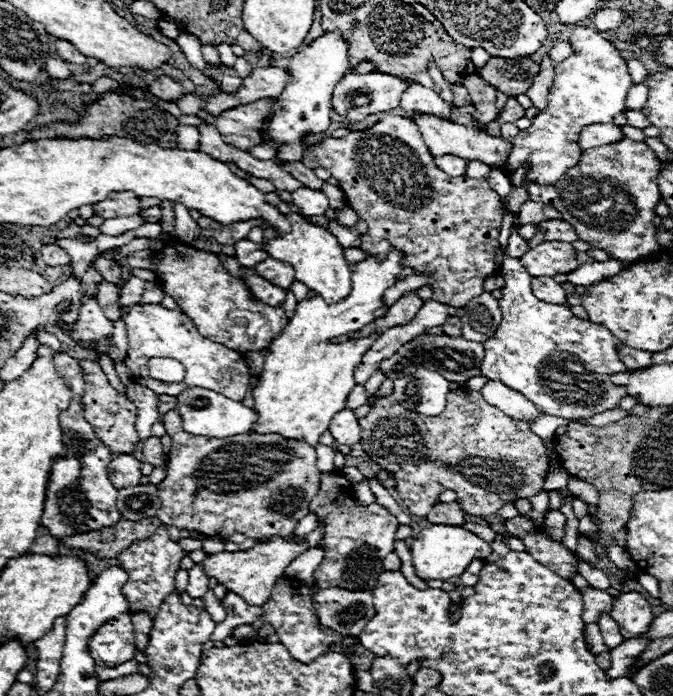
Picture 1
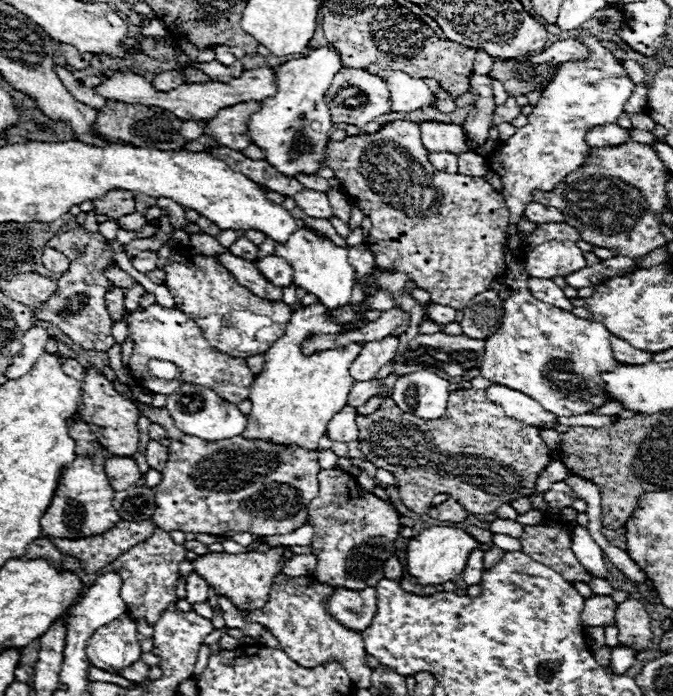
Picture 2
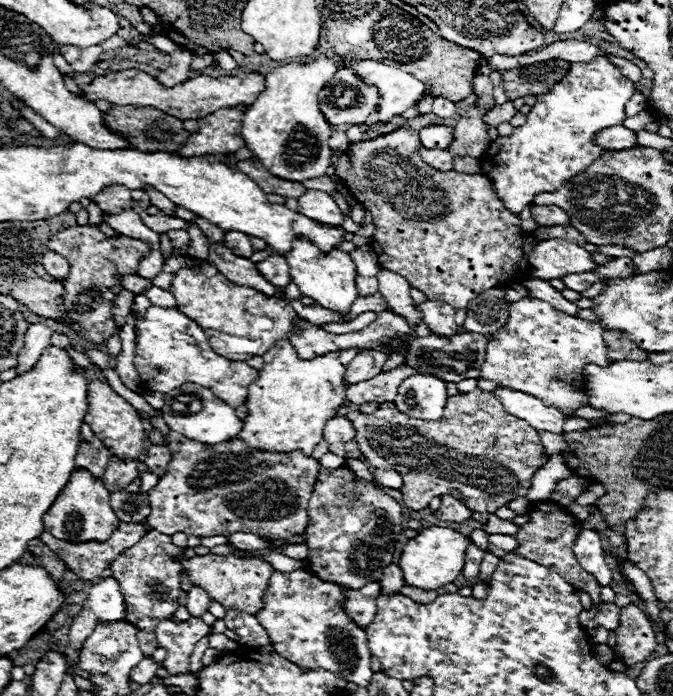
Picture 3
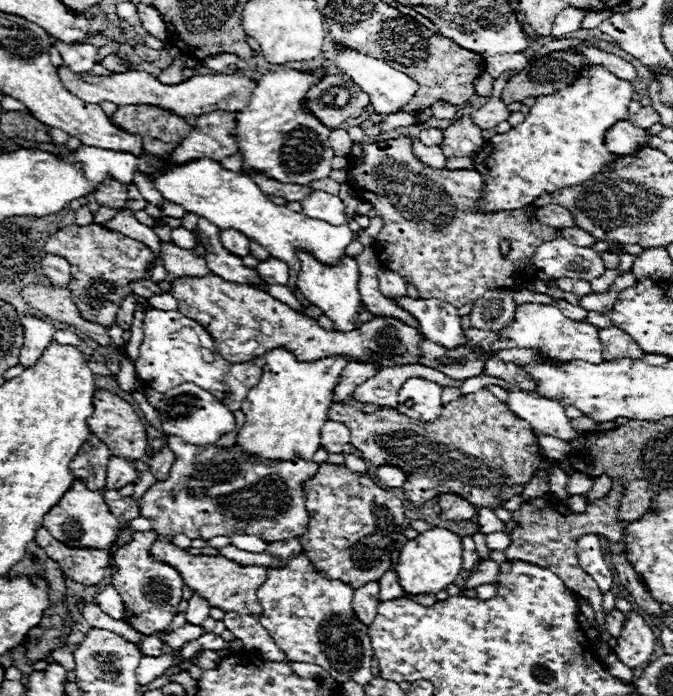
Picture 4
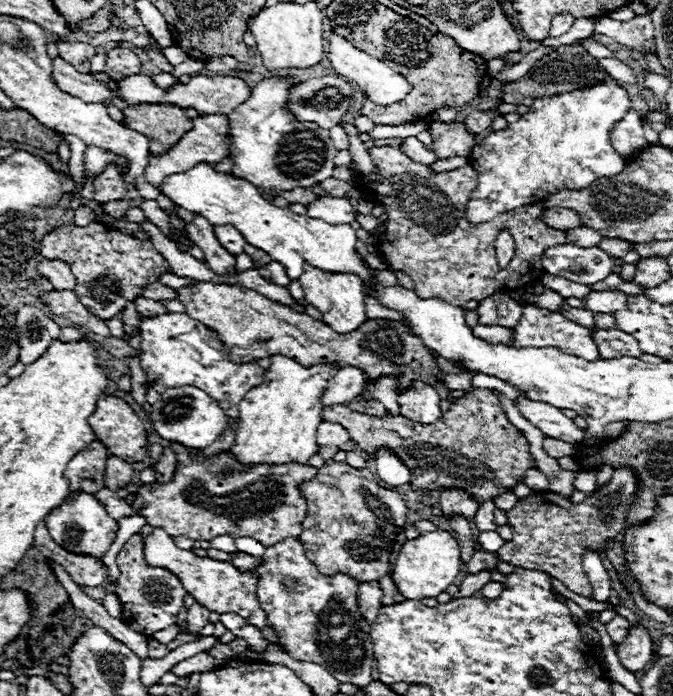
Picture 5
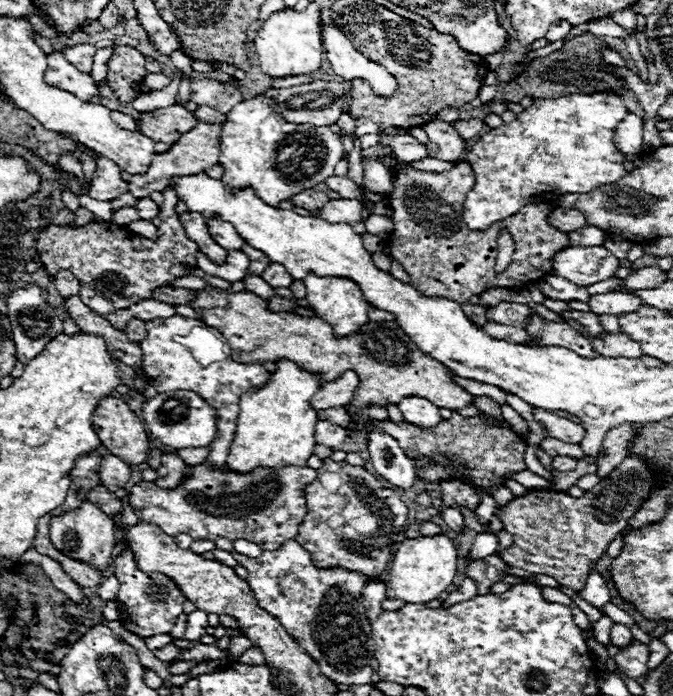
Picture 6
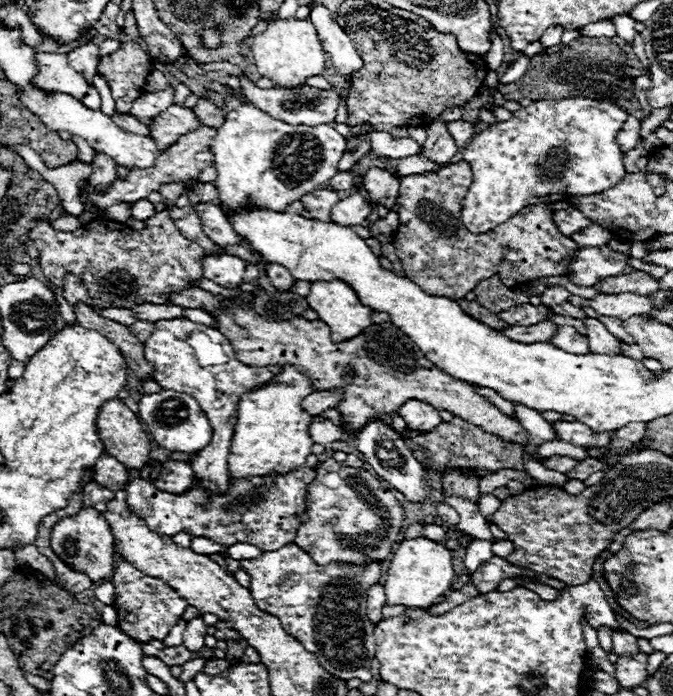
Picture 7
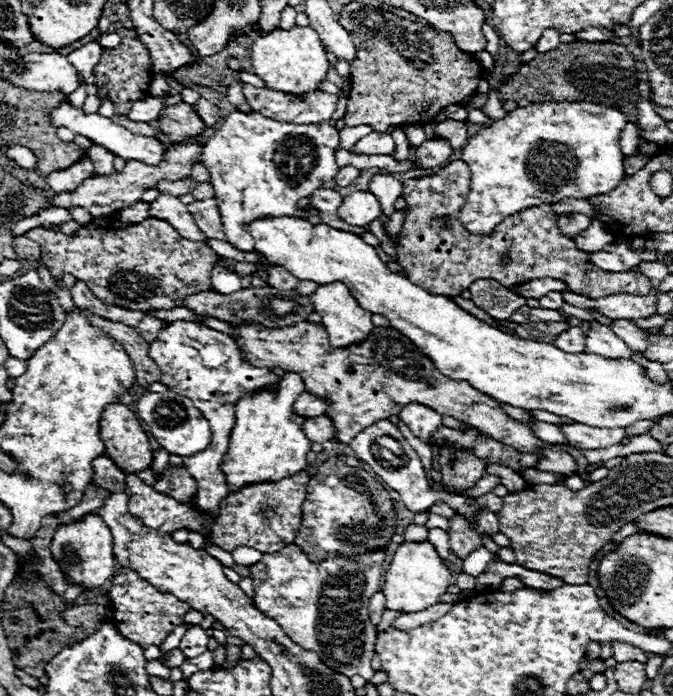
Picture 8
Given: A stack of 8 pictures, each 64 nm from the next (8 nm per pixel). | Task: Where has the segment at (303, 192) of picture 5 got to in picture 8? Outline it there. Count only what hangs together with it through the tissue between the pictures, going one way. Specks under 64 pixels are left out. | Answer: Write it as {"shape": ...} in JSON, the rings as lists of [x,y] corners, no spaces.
{"shape":[[[318,188],[316,192],[310,194],[310,204],[312,208],[316,208],[320,212],[320,218],[324,224],[332,224],[332,228],[344,228],[348,232],[356,232],[358,236],[362,236],[366,232],[366,228],[358,228],[358,226],[350,226],[346,224],[340,216],[338,216],[338,208],[342,204],[342,196],[336,190],[330,188]]]}

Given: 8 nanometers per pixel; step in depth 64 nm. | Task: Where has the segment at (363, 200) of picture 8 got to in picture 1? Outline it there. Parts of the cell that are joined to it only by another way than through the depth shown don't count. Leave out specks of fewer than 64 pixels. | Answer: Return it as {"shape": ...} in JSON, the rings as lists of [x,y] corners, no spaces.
{"shape":[[[300,188],[292,192],[292,204],[298,206],[306,216],[320,216],[328,210],[328,198],[320,190]]]}

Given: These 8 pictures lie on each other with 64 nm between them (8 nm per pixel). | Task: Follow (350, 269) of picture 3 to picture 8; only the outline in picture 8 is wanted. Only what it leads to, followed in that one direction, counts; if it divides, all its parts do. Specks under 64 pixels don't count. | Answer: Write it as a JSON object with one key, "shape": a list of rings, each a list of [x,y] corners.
{"shape":[[[340,282],[324,284],[310,296],[310,300],[316,304],[316,312],[322,316],[322,324],[328,332],[328,342],[332,344],[332,348],[348,348],[348,346],[360,344],[362,340],[366,340],[370,336],[370,332],[374,328],[372,312],[358,306],[358,302],[354,300],[348,286],[344,286]]]}

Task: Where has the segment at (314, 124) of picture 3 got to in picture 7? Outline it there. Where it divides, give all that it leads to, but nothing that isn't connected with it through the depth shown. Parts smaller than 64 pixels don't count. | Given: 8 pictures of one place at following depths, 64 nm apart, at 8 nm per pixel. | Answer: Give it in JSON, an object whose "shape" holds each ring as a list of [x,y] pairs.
{"shape":[[[242,104],[226,114],[210,146],[214,154],[212,166],[216,168],[214,186],[218,188],[220,204],[232,212],[244,208],[248,202],[258,208],[286,212],[288,204],[328,184],[338,174],[344,146],[344,138],[328,124],[292,126],[274,120],[252,104]]]}

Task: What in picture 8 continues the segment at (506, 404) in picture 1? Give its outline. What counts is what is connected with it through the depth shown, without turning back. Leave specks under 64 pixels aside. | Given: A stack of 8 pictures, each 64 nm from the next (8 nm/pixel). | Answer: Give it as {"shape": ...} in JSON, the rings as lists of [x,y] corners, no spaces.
{"shape":[[[562,424],[564,436],[576,448],[608,448],[620,444],[626,436],[624,428],[592,428],[586,424]]]}

